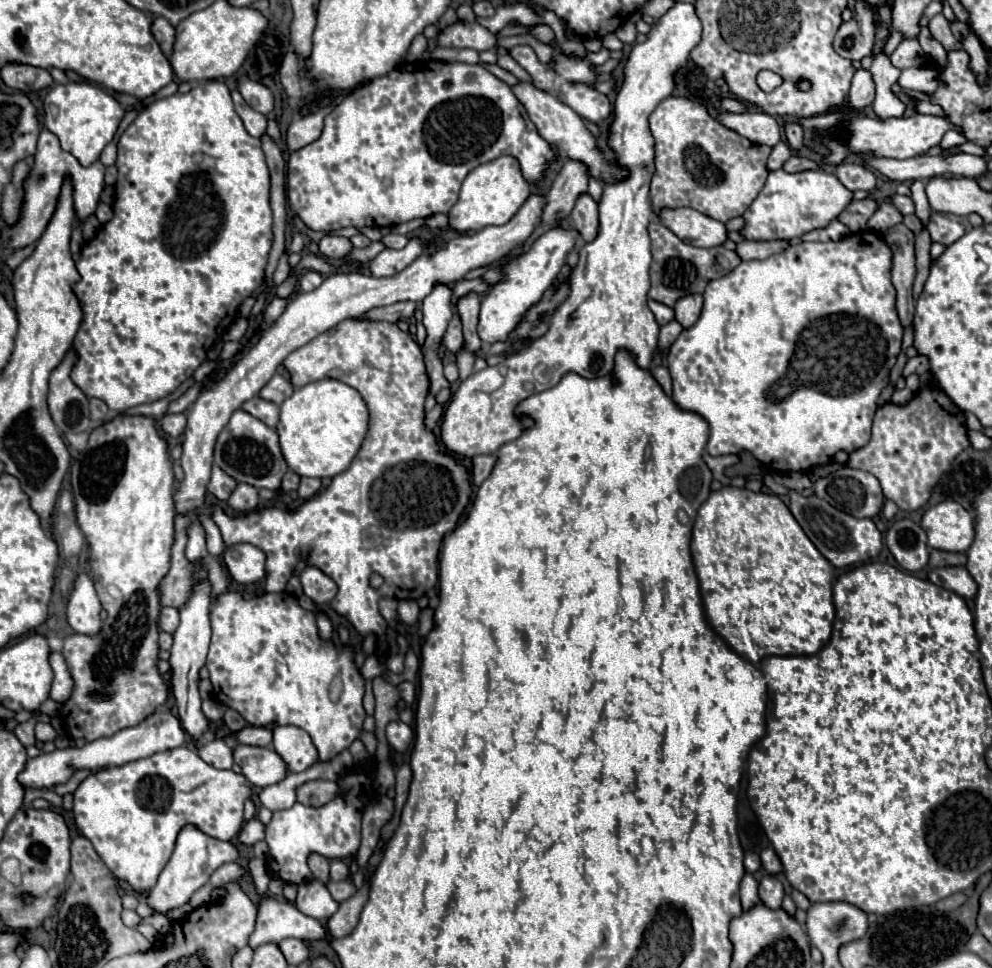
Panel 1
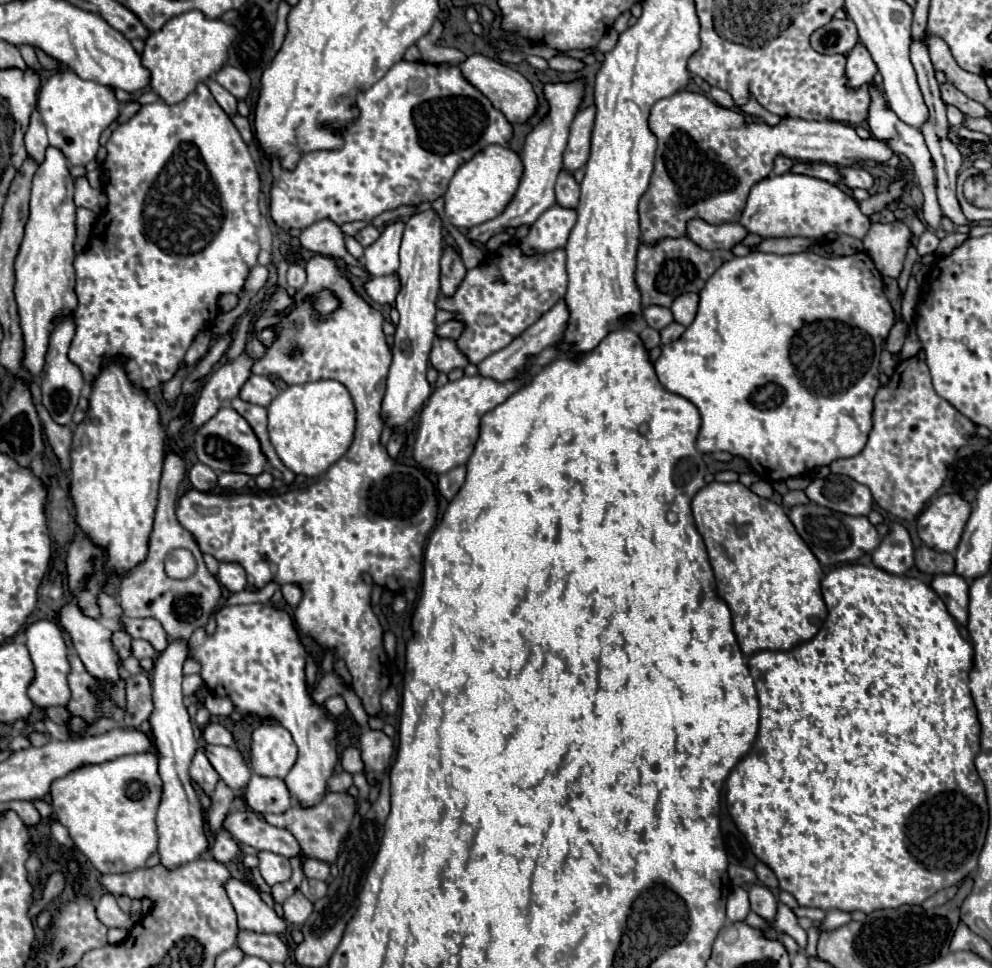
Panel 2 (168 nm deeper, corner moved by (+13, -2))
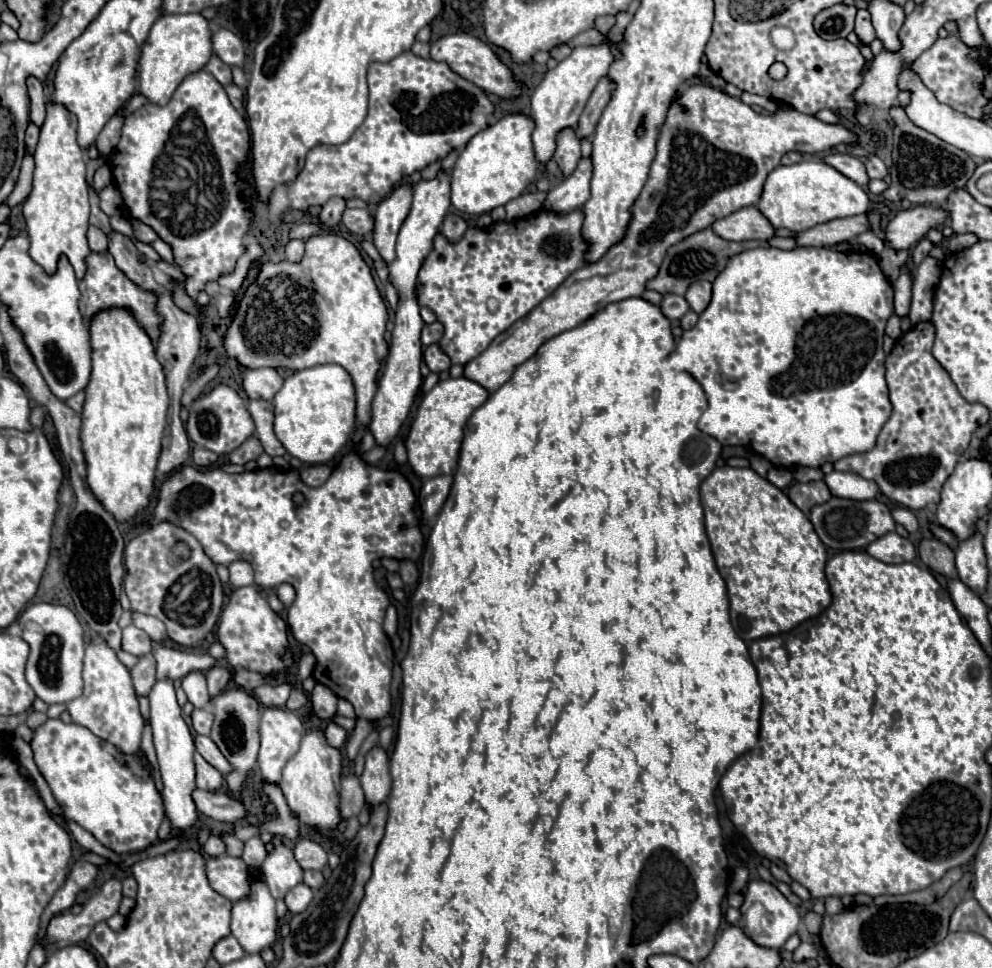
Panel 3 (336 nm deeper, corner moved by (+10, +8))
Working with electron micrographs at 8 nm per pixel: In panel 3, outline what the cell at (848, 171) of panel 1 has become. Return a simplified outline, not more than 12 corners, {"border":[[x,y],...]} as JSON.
{"border":[[877,155],[867,159],[867,175],[885,179],[887,167]]}

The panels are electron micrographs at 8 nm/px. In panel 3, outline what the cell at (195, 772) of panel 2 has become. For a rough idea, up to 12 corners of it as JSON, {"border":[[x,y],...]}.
{"border":[[195,753],[197,787],[217,791],[223,775]]}

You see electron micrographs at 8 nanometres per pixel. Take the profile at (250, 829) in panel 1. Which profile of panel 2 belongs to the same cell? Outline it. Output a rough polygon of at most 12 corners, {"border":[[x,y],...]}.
{"border":[[220,831],[210,847],[216,861],[230,863],[238,843]]}

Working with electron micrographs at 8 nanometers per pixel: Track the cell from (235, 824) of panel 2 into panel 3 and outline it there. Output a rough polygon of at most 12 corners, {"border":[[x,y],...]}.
{"border":[[193,793],[199,813],[223,823],[249,815],[243,801],[227,793]]}

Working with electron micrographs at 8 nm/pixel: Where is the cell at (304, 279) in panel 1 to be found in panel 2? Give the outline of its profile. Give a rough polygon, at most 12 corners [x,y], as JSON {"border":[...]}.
{"border":[[290,263],[288,285],[300,289],[306,271],[300,263]]}

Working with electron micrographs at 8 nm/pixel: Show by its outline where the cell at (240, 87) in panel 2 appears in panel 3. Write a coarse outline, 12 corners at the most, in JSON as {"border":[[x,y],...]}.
{"border":[[227,29],[213,35],[213,51],[229,67],[243,67],[241,39]]}

